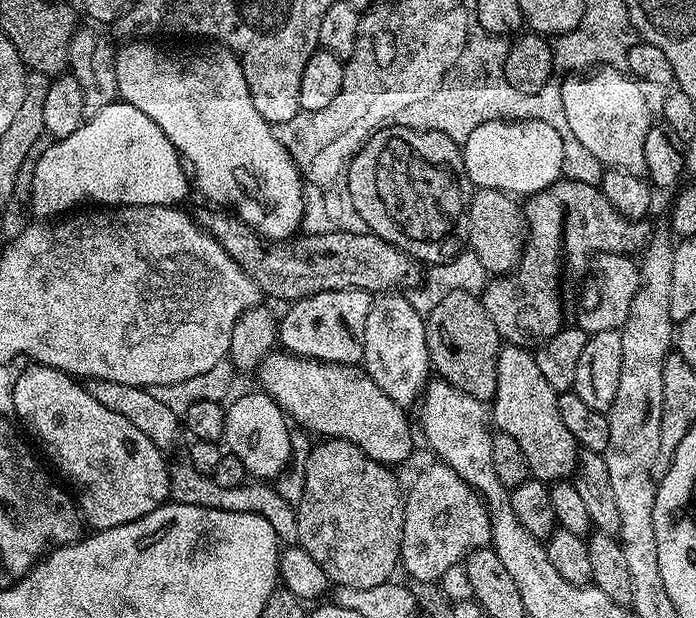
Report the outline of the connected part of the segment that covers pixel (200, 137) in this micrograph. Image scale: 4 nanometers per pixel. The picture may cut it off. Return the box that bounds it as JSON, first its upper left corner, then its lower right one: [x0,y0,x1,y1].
[116,38,304,240]

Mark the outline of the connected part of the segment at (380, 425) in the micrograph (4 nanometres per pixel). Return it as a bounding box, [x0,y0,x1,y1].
[258,350,412,466]

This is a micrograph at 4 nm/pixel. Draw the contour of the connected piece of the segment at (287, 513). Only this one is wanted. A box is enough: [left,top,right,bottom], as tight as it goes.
[166,462,298,546]

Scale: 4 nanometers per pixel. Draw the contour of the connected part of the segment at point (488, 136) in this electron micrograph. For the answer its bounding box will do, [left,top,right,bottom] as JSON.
[462,120,566,198]

